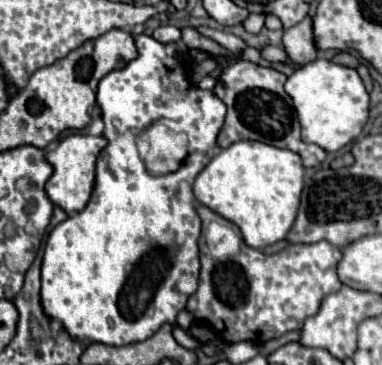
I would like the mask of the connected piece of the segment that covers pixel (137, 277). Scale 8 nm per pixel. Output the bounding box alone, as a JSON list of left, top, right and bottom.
[41,34,225,346]

